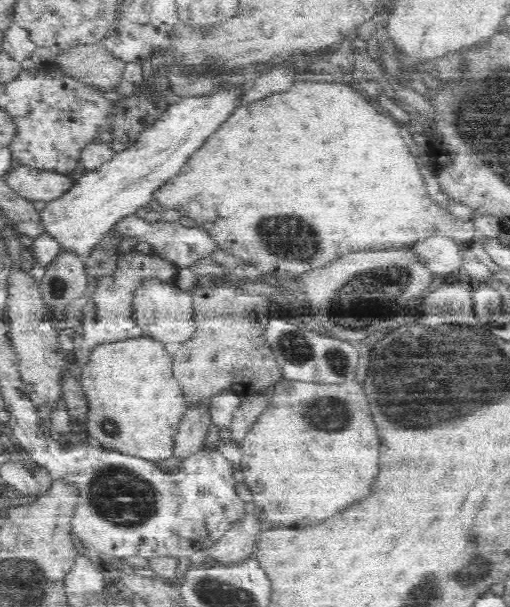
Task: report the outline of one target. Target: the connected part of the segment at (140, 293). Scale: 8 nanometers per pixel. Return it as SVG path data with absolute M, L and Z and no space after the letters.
M142 277L132 289L132 317L146 335L166 341L186 341L192 337L191 292L180 289L174 282L158 277Z

